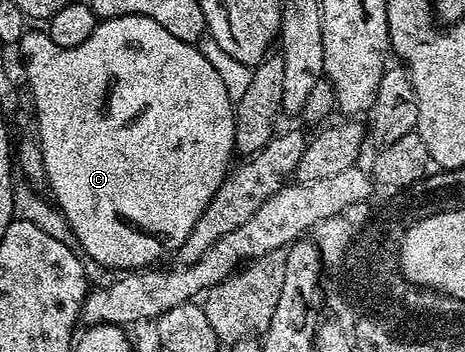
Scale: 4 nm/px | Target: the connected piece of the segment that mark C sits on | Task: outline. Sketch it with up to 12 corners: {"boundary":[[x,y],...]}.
{"boundary":[[114,16],[25,31],[44,180],[79,251],[176,254],[229,174],[199,47]]}

